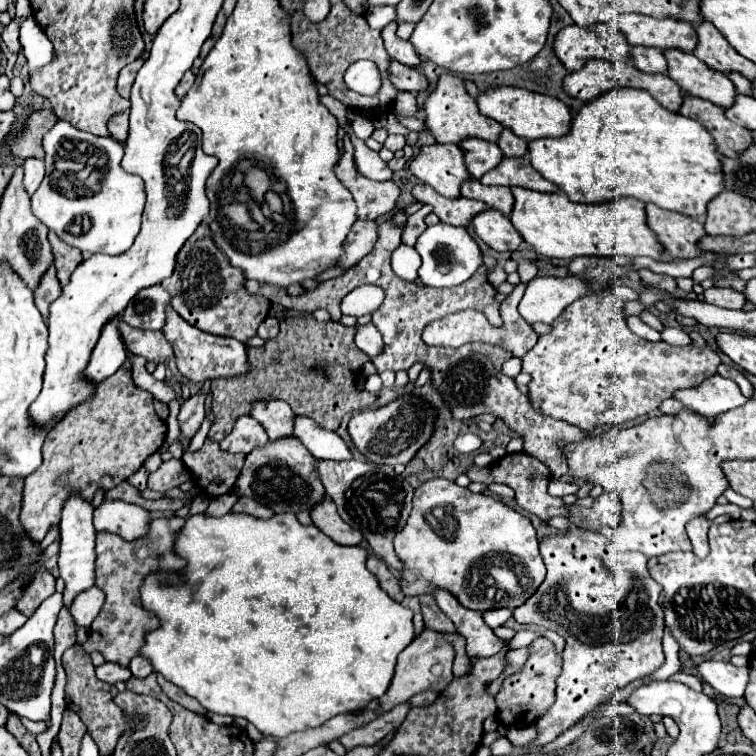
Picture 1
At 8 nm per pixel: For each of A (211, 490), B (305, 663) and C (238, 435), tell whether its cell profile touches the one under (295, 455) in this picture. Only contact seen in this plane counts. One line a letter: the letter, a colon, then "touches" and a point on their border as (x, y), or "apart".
A: touches (239, 472)
B: touches (285, 512)
C: touches (257, 447)

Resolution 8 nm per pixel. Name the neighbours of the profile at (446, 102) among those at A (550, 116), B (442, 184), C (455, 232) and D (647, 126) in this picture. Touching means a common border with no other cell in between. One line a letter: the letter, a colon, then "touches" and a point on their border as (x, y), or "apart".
A: touches (487, 116)
B: touches (448, 142)
C: apart
D: apart

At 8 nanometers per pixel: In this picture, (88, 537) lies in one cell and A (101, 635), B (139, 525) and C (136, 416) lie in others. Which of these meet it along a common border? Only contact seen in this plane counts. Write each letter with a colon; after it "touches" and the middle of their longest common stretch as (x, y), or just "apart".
A: touches (96, 557)
B: touches (92, 521)
C: touches (67, 499)

